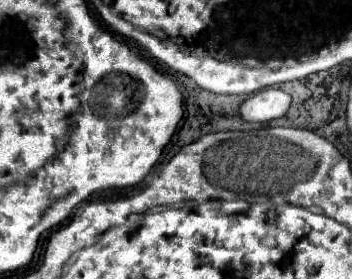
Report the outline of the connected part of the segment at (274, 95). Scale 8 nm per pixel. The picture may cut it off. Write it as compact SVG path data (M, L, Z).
M265 88L253 94L251 98L247 98L241 104L239 114L247 122L269 122L285 116L289 104L291 104L291 96L287 92L279 88Z

